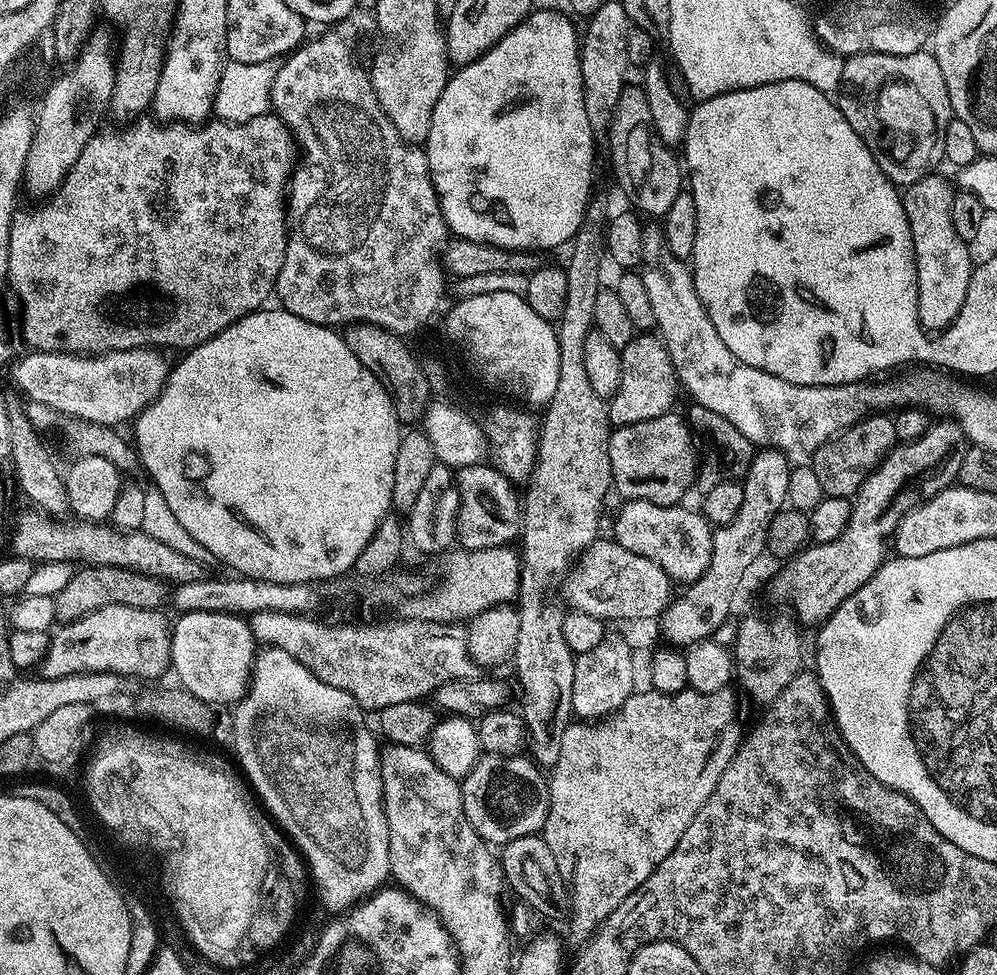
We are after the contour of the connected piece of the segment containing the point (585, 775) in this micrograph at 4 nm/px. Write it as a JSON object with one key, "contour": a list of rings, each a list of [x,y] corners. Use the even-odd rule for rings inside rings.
{"contour":[[[689,687],[685,688],[683,692],[640,691],[633,691],[627,702],[611,718],[605,719],[597,726],[591,726],[586,722],[569,724],[562,734],[562,750],[558,750],[558,762],[551,765],[550,768],[548,813],[542,835],[546,846],[550,846],[550,854],[554,854],[554,862],[558,862],[558,870],[562,874],[565,884],[570,889],[572,932],[580,942],[587,940],[607,916],[614,914],[614,910],[618,910],[618,906],[622,906],[622,902],[626,898],[630,898],[630,894],[634,894],[634,890],[638,890],[642,886],[642,882],[646,882],[646,878],[650,878],[650,874],[654,874],[656,867],[671,854],[674,846],[678,846],[678,842],[682,842],[682,834],[686,834],[690,822],[694,822],[694,814],[698,814],[698,810],[704,808],[704,803],[710,798],[710,794],[714,794],[726,766],[730,766],[730,762],[736,757],[736,751],[742,743],[742,733],[740,734],[740,728],[736,725],[737,693],[731,687],[718,690],[714,694],[702,694]]]}

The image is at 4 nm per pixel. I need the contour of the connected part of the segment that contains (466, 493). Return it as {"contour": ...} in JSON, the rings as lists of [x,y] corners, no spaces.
{"contour":[[[485,462],[459,469],[456,472],[456,488],[460,491],[456,539],[463,551],[503,548],[519,537],[522,527],[522,500],[518,495],[517,485],[507,480],[495,466]]]}

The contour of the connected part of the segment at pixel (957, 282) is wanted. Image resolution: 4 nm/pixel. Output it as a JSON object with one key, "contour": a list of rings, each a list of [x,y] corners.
{"contour":[[[933,174],[923,176],[918,182],[907,185],[902,192],[906,222],[910,222],[910,238],[914,242],[914,258],[918,270],[918,318],[925,333],[928,334],[939,334],[955,324],[956,315],[965,311],[968,287],[972,284],[974,259],[972,260],[971,254],[968,253],[971,252],[970,246],[962,238],[958,238],[958,230],[954,230],[954,218],[950,218],[954,188],[951,183],[949,184],[940,174]]]}

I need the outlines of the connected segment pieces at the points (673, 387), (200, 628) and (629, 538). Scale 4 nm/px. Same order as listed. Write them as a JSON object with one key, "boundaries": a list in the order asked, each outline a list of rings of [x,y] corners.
{"boundaries":[[[[637,334],[632,341],[620,349],[622,382],[618,390],[607,401],[609,425],[646,422],[646,418],[658,418],[673,411],[678,393],[676,371],[670,362],[670,354],[664,348],[664,341],[656,334]]],[[[186,612],[177,624],[171,625],[172,663],[171,671],[176,671],[179,687],[185,688],[194,698],[213,706],[228,704],[234,706],[248,693],[248,682],[252,678],[252,662],[258,651],[258,641],[252,635],[252,625],[243,615],[230,612]]],[[[630,500],[621,505],[610,532],[617,544],[642,558],[650,558],[676,582],[694,581],[710,566],[714,528],[699,511],[691,512],[685,506],[658,506],[645,500]]]]}

